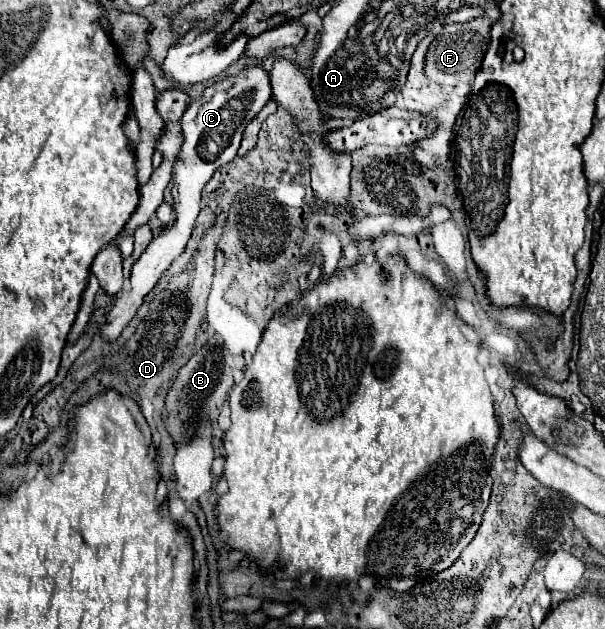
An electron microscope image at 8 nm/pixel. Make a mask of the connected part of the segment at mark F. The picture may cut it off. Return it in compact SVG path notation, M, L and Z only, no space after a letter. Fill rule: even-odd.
M479 16L479 18L473 18L469 22L463 22L463 24L447 24L443 26L441 34L435 36L435 40L431 42L427 54L425 54L425 76L427 80L435 82L435 84L459 84L459 82L465 82L465 84L471 84L481 62L483 62L483 56L487 52L487 46L489 46L489 30L491 30L491 20L487 16Z

